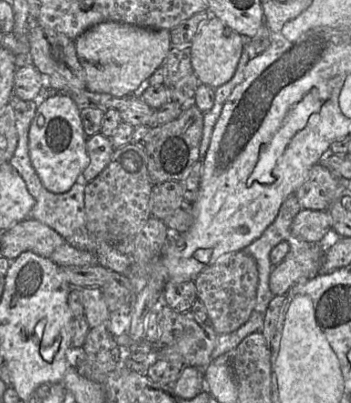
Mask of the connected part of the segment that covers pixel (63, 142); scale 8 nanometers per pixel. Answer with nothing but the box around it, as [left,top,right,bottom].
[29,94,89,193]

